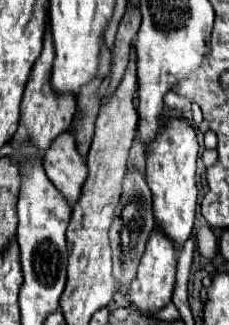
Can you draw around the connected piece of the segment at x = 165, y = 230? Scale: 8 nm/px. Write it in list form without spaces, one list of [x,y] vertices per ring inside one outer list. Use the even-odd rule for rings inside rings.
[[[184,118],[170,120],[158,134],[154,144],[150,144],[150,154],[146,158],[146,182],[154,196],[154,218],[158,230],[174,244],[176,252],[182,252],[182,244],[190,238],[196,212],[196,158],[198,140],[196,130]]]

